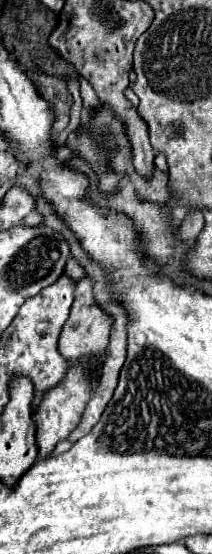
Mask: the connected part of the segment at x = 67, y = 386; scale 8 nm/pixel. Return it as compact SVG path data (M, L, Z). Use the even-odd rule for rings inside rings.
M88 279L76 281L70 317L64 323L58 339L58 351L68 361L68 371L66 371L66 377L56 387L44 391L34 411L36 443L38 443L38 455L42 459L48 457L56 447L56 443L66 439L68 433L78 425L82 411L92 395L92 389L96 387L96 379L100 377L100 367L106 357L110 325L112 325L112 319L106 313L102 313L92 299L92 283Z

